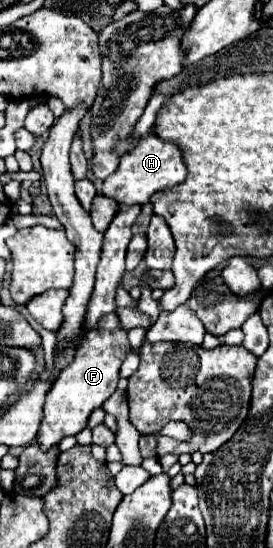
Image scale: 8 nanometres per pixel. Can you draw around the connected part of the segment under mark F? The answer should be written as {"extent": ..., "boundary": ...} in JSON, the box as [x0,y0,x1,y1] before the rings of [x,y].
{"extent":[36,313,130,451],"boundary":[[[110,313],[102,317],[102,323],[96,331],[90,331],[80,349],[76,351],[74,361],[60,373],[60,377],[54,381],[50,393],[46,395],[44,405],[44,419],[40,423],[36,441],[42,451],[52,449],[68,435],[78,435],[94,409],[102,407],[102,403],[116,391],[118,383],[118,371],[126,355],[130,353],[130,343],[126,337],[126,331],[118,325],[116,313]]]}

